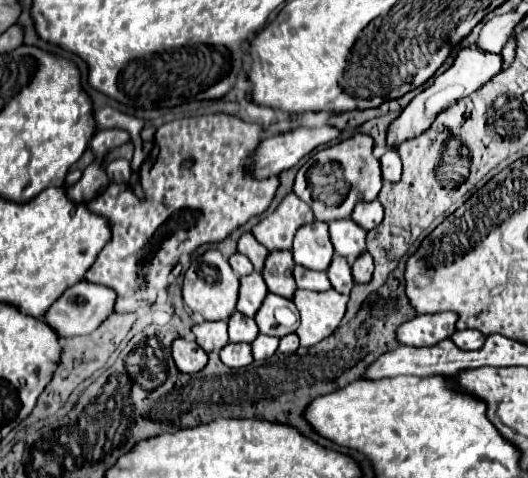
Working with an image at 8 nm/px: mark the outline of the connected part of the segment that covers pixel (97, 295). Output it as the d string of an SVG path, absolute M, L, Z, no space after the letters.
M78 282L76 286L70 286L68 290L64 290L64 294L46 310L44 322L52 326L52 330L56 330L60 338L90 334L94 328L100 326L100 322L104 322L114 312L114 300L116 300L116 294L110 288L90 284L90 282Z

